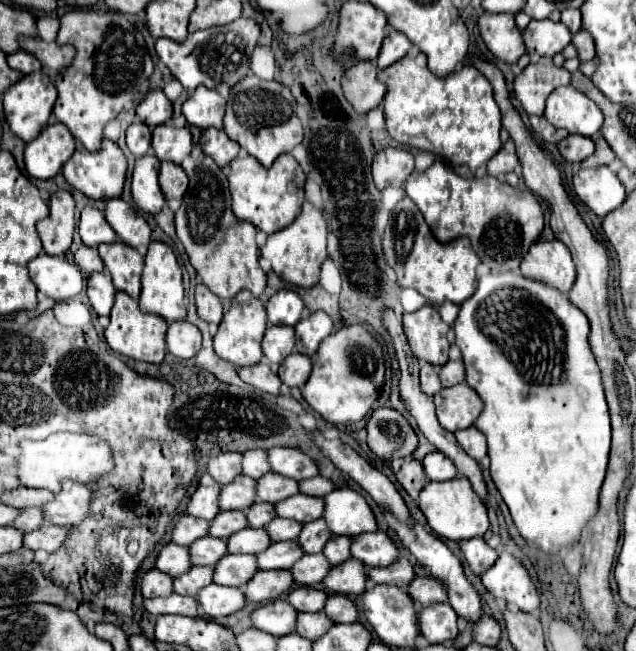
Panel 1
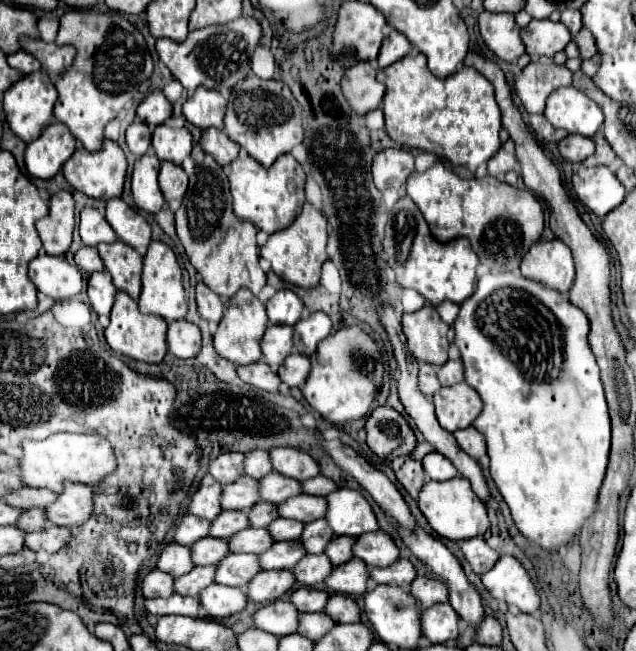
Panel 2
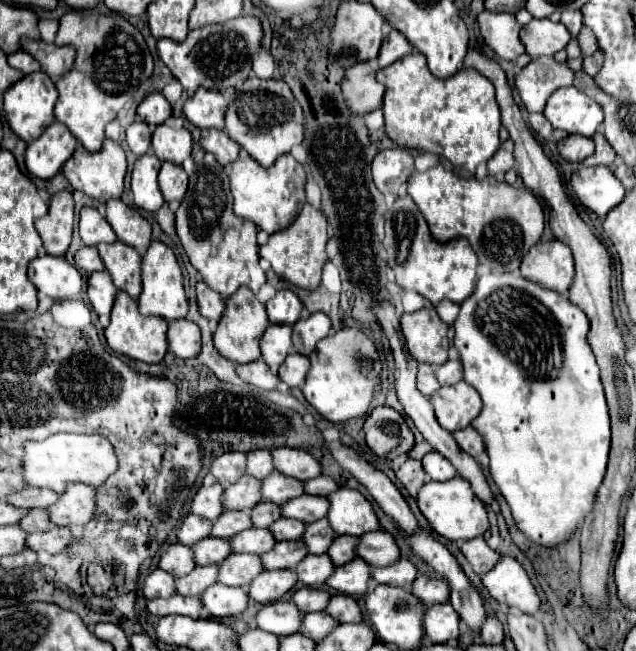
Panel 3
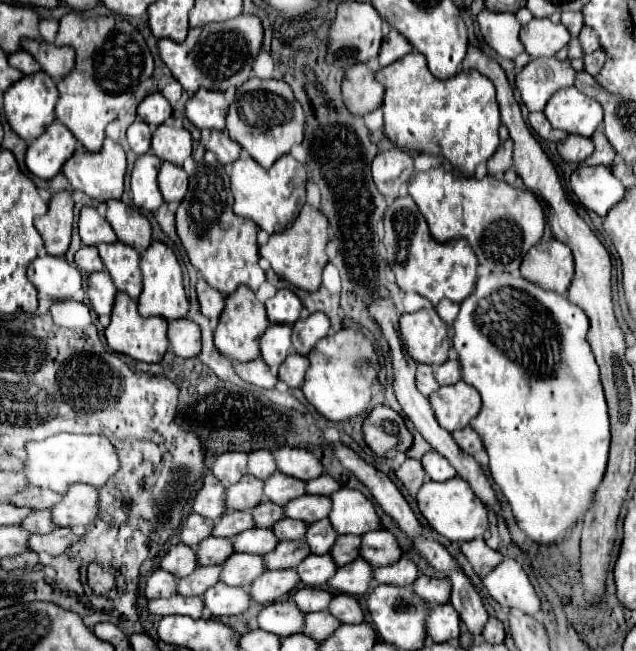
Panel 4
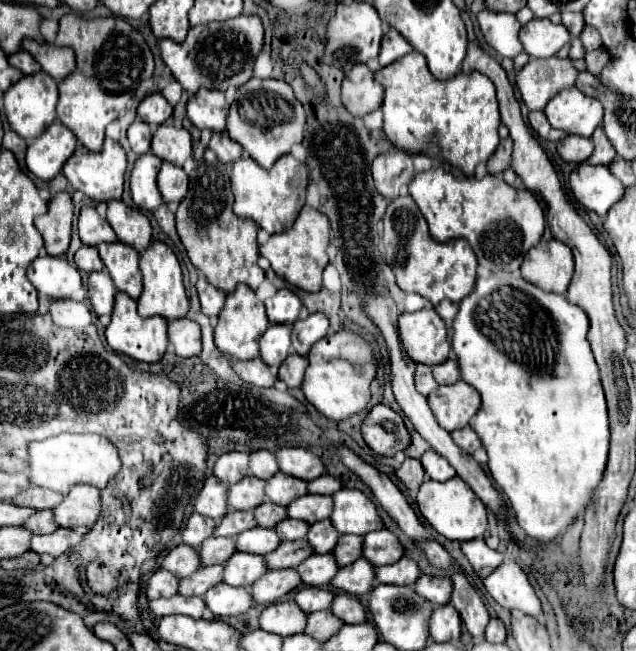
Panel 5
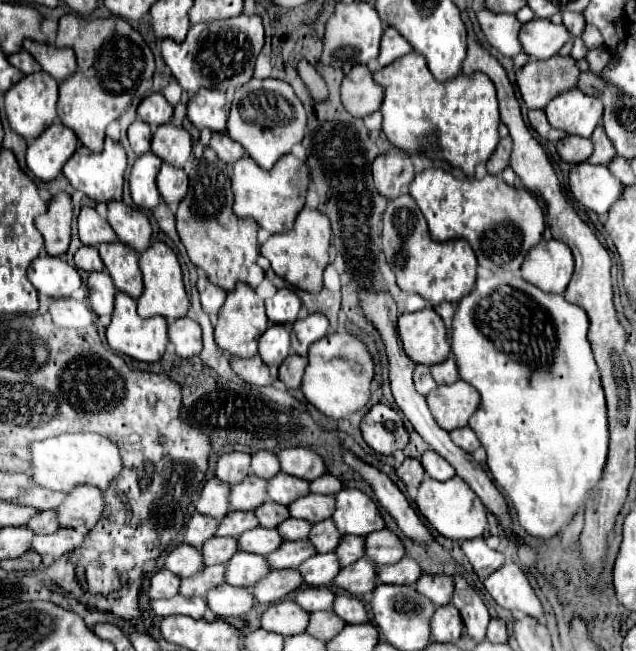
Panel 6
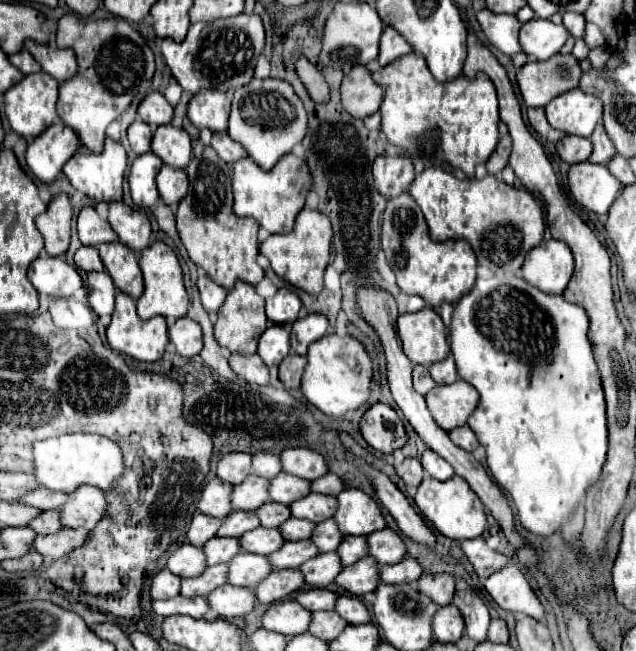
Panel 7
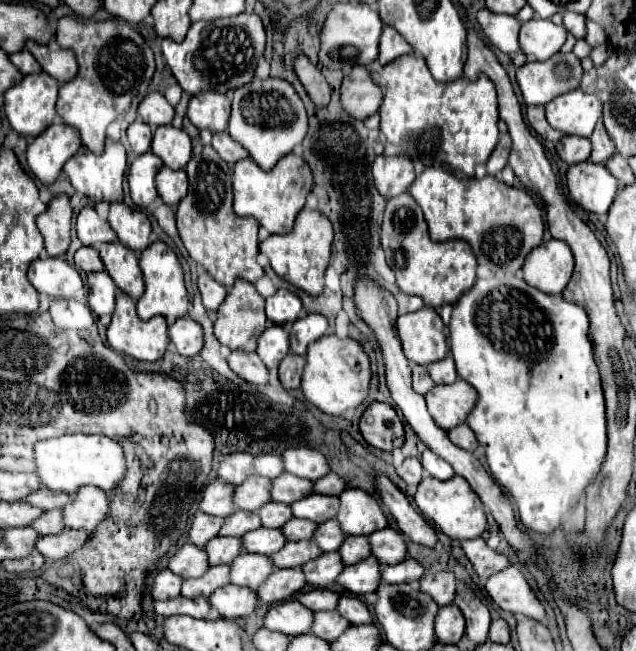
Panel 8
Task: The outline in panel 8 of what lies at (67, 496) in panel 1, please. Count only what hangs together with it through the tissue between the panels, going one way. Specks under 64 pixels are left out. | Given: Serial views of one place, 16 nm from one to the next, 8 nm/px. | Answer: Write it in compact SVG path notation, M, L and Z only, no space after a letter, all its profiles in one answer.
M82 486L70 494L70 502L62 508L64 526L68 528L86 528L92 532L100 520L108 516L106 492L96 486Z

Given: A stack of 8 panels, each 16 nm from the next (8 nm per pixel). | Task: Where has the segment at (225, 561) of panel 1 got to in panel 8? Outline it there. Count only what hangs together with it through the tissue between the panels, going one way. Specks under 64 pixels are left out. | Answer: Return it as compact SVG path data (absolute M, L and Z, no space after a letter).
M240 552L230 562L230 584L256 588L260 580L266 580L272 574L272 562L268 556L256 556L250 552Z

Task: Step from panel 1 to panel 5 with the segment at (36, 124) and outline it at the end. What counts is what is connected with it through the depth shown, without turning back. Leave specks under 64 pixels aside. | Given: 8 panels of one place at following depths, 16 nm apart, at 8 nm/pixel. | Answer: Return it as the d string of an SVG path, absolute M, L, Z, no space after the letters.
M36 72L24 76L12 88L8 88L8 92L4 94L4 114L18 136L22 136L24 140L34 140L44 132L44 128L48 128L56 120L56 112L54 112L56 100L58 100L56 80L50 78L46 72Z

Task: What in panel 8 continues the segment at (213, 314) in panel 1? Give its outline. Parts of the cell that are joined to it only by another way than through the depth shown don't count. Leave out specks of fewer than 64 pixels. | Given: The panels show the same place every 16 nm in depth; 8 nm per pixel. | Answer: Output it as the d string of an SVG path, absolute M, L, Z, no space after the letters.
M206 272L198 276L198 290L202 294L202 304L210 314L214 314L226 298L226 288L222 284L216 284Z

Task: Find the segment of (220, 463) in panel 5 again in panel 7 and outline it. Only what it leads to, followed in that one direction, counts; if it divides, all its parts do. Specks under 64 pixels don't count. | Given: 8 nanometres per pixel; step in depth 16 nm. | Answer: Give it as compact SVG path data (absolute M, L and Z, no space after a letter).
M244 452L222 456L216 468L216 476L228 484L240 484L248 474L252 474L252 456Z

